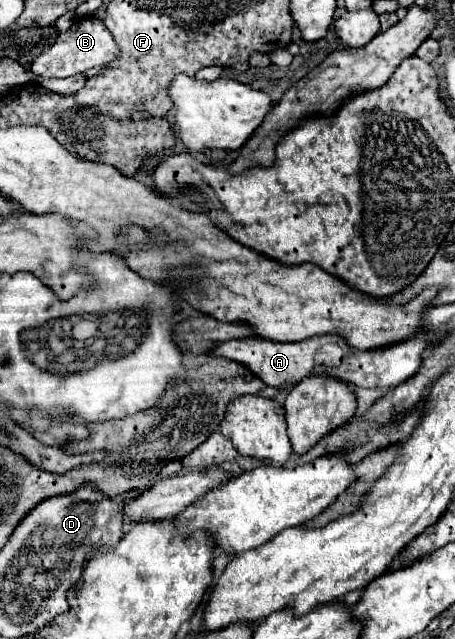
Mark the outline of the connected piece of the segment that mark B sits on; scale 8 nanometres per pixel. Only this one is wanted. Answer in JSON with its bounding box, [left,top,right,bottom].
[32,16,120,78]

